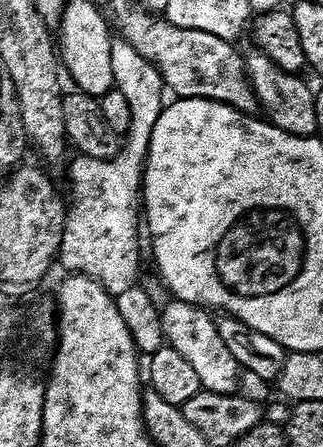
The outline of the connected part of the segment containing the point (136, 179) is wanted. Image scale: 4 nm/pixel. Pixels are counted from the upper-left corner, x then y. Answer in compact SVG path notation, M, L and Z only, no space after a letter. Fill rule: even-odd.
M114 39L111 45L114 87L127 98L132 112L131 124L119 151L112 158L73 156L68 177L74 201L70 207L68 205L56 257L65 272L92 277L116 297L139 282L142 171L152 129L166 103L166 86L157 67L145 60L126 40Z

